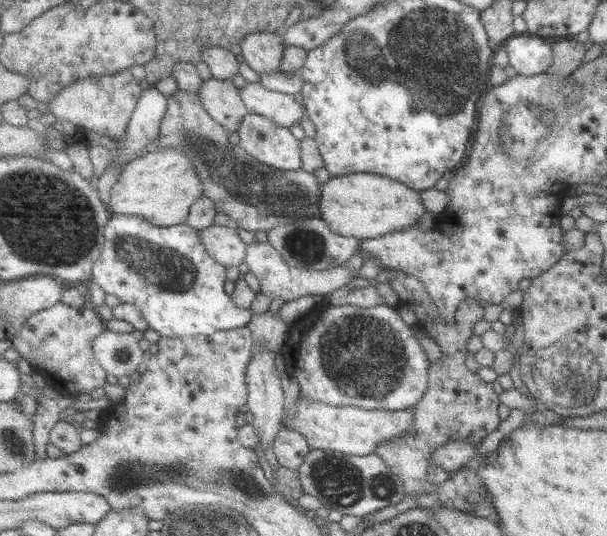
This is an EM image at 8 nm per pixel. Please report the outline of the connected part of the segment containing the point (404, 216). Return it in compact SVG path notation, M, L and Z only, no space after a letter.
M373 173L331 176L322 187L320 209L330 230L342 237L362 241L417 226L419 217L426 213L419 194L420 190L410 189L390 177Z

